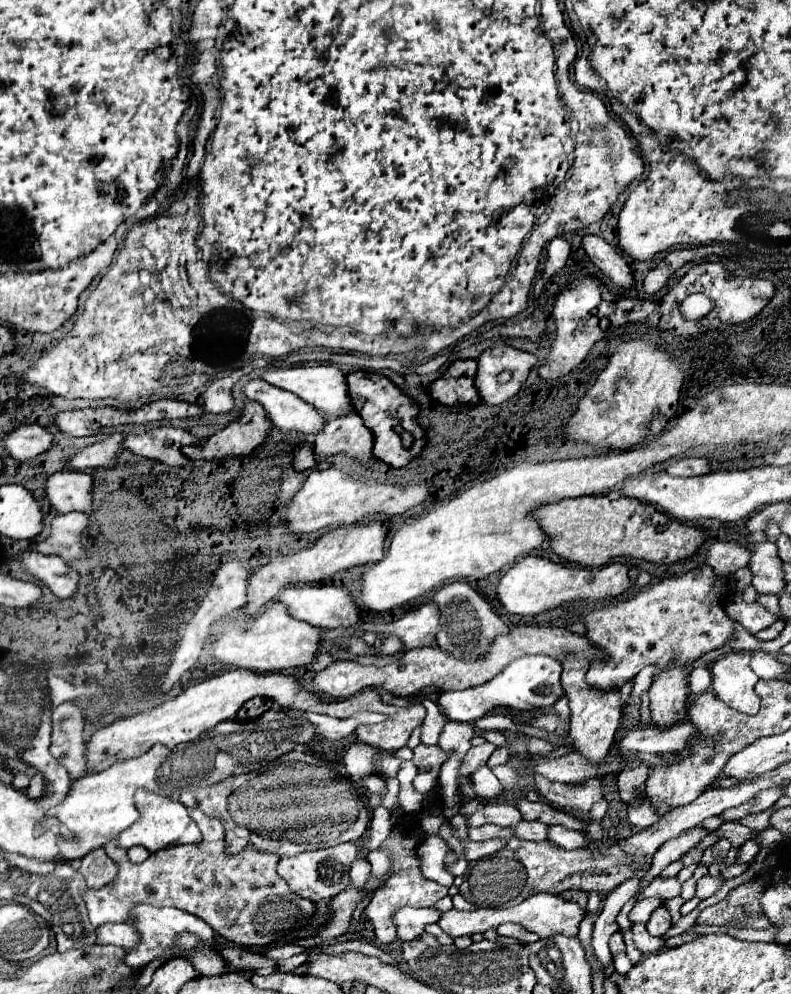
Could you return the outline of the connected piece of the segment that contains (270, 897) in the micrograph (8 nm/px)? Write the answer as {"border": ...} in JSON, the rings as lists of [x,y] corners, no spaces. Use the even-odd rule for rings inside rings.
{"border":[[[189,809],[189,815],[201,829],[203,839],[199,843],[187,843],[151,853],[139,865],[127,859],[127,849],[121,849],[113,843],[113,851],[107,851],[119,867],[113,885],[85,889],[81,893],[89,911],[89,919],[95,927],[99,923],[127,921],[131,903],[151,903],[159,907],[171,905],[197,915],[209,923],[217,935],[233,941],[235,945],[267,947],[281,939],[291,925],[301,923],[305,915],[315,911],[315,905],[309,899],[291,893],[283,879],[279,879],[275,871],[279,861],[277,855],[259,853],[251,847],[239,855],[227,855],[221,821],[207,817],[199,809]]]}

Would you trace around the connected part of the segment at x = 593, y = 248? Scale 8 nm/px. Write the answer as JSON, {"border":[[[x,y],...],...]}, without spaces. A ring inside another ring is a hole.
{"border":[[[585,235],[583,249],[589,259],[619,287],[631,287],[633,275],[627,261],[617,253],[617,249],[599,235]]]}

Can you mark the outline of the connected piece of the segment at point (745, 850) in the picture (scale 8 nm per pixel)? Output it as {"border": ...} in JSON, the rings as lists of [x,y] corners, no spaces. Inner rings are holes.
{"border":[[[755,839],[745,841],[743,847],[741,847],[741,853],[739,853],[739,863],[751,863],[759,849],[761,849],[761,847],[759,847],[759,843],[757,843]]]}

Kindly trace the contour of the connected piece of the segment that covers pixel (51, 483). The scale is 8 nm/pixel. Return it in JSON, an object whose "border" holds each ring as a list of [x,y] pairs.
{"border":[[[57,471],[45,479],[43,491],[49,503],[59,513],[91,511],[91,485],[93,479],[81,471]]]}

